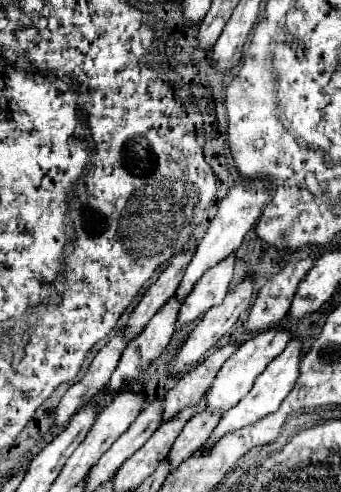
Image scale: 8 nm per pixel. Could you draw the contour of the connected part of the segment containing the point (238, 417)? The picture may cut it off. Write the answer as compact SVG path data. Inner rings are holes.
M291 340L287 344L287 348L273 362L269 362L269 366L257 376L257 380L255 380L253 388L249 390L249 394L237 406L233 406L229 412L223 414L223 418L217 424L217 428L213 430L209 440L205 442L205 450L213 448L213 444L217 440L221 440L221 436L225 436L227 432L233 432L233 430L239 430L243 426L249 426L255 420L275 412L279 408L279 404L285 400L285 396L291 392L291 388L293 388L293 384L295 384L295 380L299 376L299 356L301 356L301 344L299 344L299 340Z

